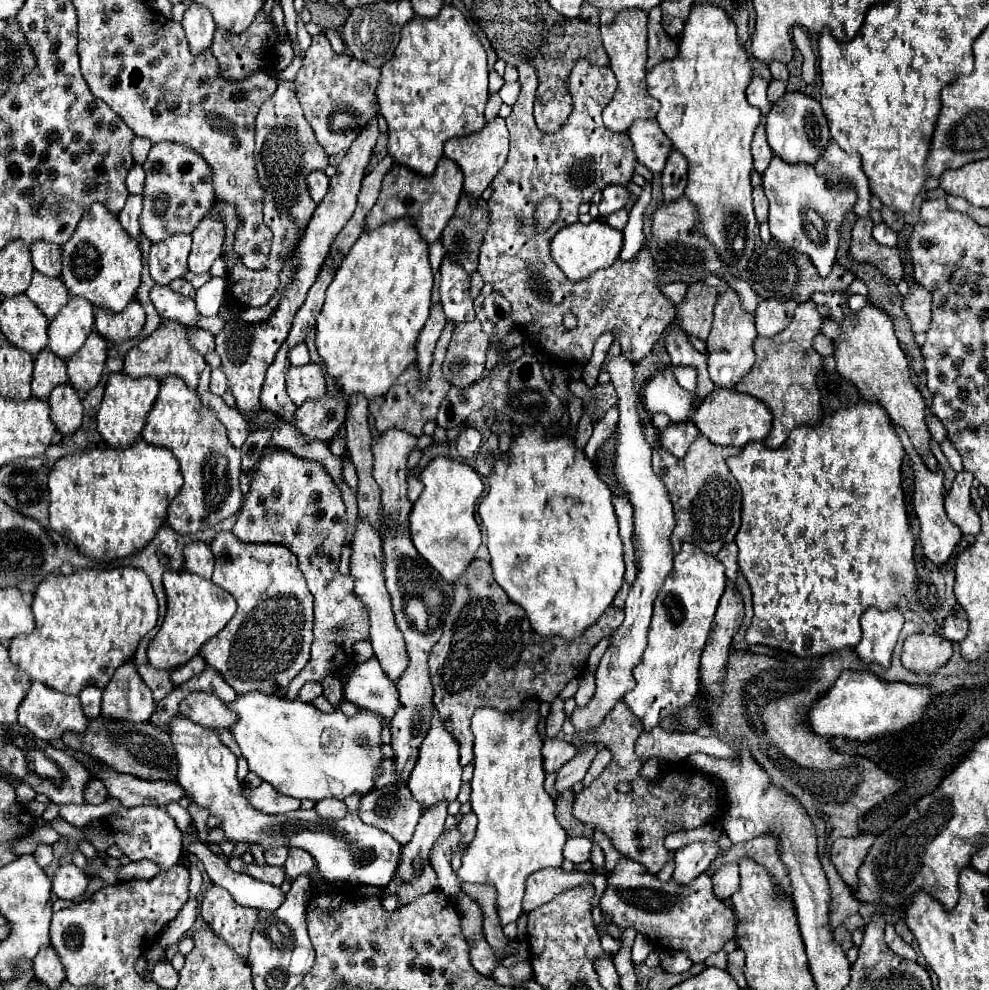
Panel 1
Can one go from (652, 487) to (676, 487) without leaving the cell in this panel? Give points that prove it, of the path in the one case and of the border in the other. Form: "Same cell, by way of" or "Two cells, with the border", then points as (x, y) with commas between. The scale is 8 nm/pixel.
Two cells, with the border (652, 449), (652, 468), (655, 475), (666, 485), (668, 496), (673, 504), (675, 528), (670, 542), (674, 554)

